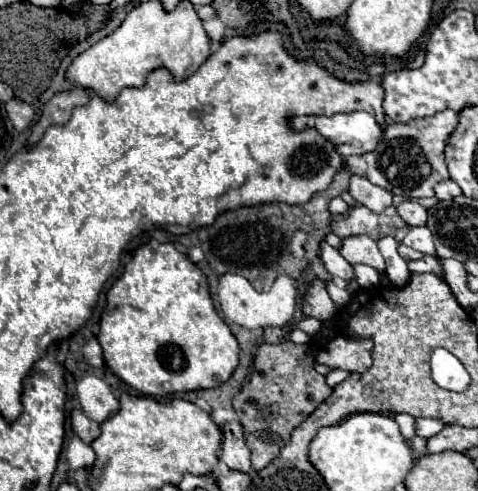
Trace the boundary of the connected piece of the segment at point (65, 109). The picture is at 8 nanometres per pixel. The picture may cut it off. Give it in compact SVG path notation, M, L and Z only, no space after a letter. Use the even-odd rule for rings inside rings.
M75 87L67 93L57 93L45 107L43 107L43 113L41 113L41 119L35 123L33 127L33 133L29 137L29 145L37 143L41 139L41 135L45 133L47 127L51 125L65 125L73 113L73 109L77 105L85 105L89 101L91 93L81 89L81 87Z

